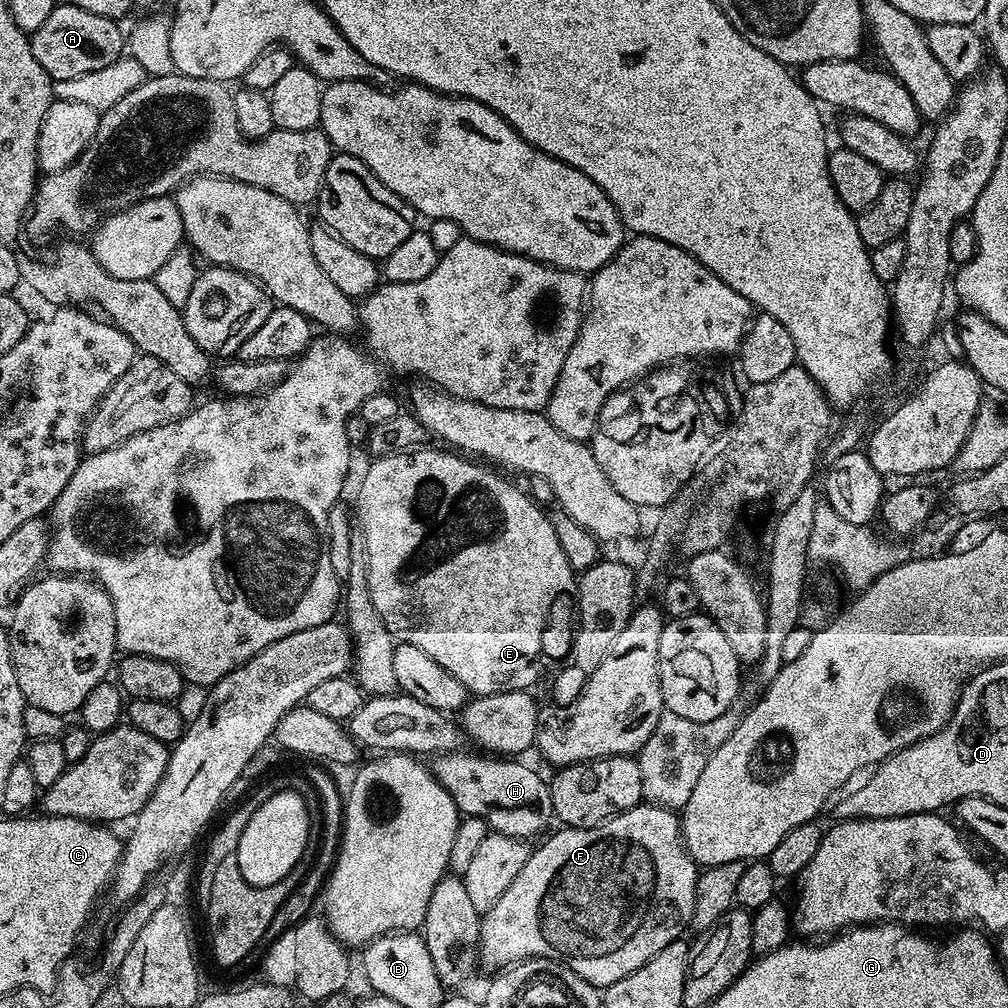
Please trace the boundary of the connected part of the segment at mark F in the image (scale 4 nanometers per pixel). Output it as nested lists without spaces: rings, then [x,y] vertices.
[[[641,802],[635,808],[626,810],[606,822],[602,822],[593,828],[578,829],[561,827],[561,832],[556,832],[541,848],[531,849],[526,866],[518,870],[518,878],[510,882],[510,886],[494,902],[494,906],[483,913],[480,921],[480,943],[478,945],[478,960],[491,970],[503,970],[513,964],[519,964],[522,960],[557,960],[564,964],[574,974],[578,974],[588,984],[595,984],[597,989],[603,990],[626,978],[626,974],[634,974],[634,970],[641,968],[658,950],[670,946],[670,942],[681,939],[683,928],[689,927],[692,911],[694,910],[694,898],[696,897],[696,878],[698,865],[692,856],[684,848],[684,837],[680,830],[681,817],[671,808],[659,808],[657,804]]]

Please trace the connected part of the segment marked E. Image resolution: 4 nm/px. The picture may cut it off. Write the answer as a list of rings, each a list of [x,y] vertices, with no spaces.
[[[421,446],[414,452],[373,459],[360,480],[354,516],[366,538],[368,581],[370,598],[374,598],[374,610],[382,614],[382,622],[386,622],[386,630],[390,630],[393,638],[401,644],[418,646],[422,654],[430,654],[430,658],[434,658],[442,670],[450,670],[450,674],[454,674],[454,678],[458,678],[458,682],[462,682],[462,686],[466,686],[473,697],[531,689],[531,684],[540,676],[540,624],[544,624],[544,608],[548,608],[548,600],[552,600],[561,589],[576,589],[577,573],[558,542],[558,534],[549,513],[544,513],[518,485],[503,480],[499,471],[483,463],[473,462],[452,450],[439,452],[432,447]]]

